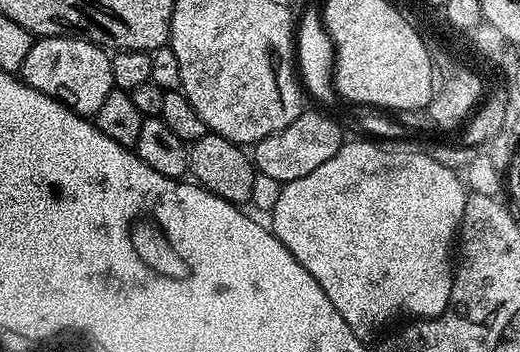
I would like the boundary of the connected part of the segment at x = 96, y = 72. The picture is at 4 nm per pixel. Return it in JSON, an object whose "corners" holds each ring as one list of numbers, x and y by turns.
{"corners":[[77,35,35,39,28,50,28,58,24,58,20,76,36,90,48,94,53,100,59,100,71,112,87,118,93,117,100,110,104,98,108,98,114,87,107,49]]}

